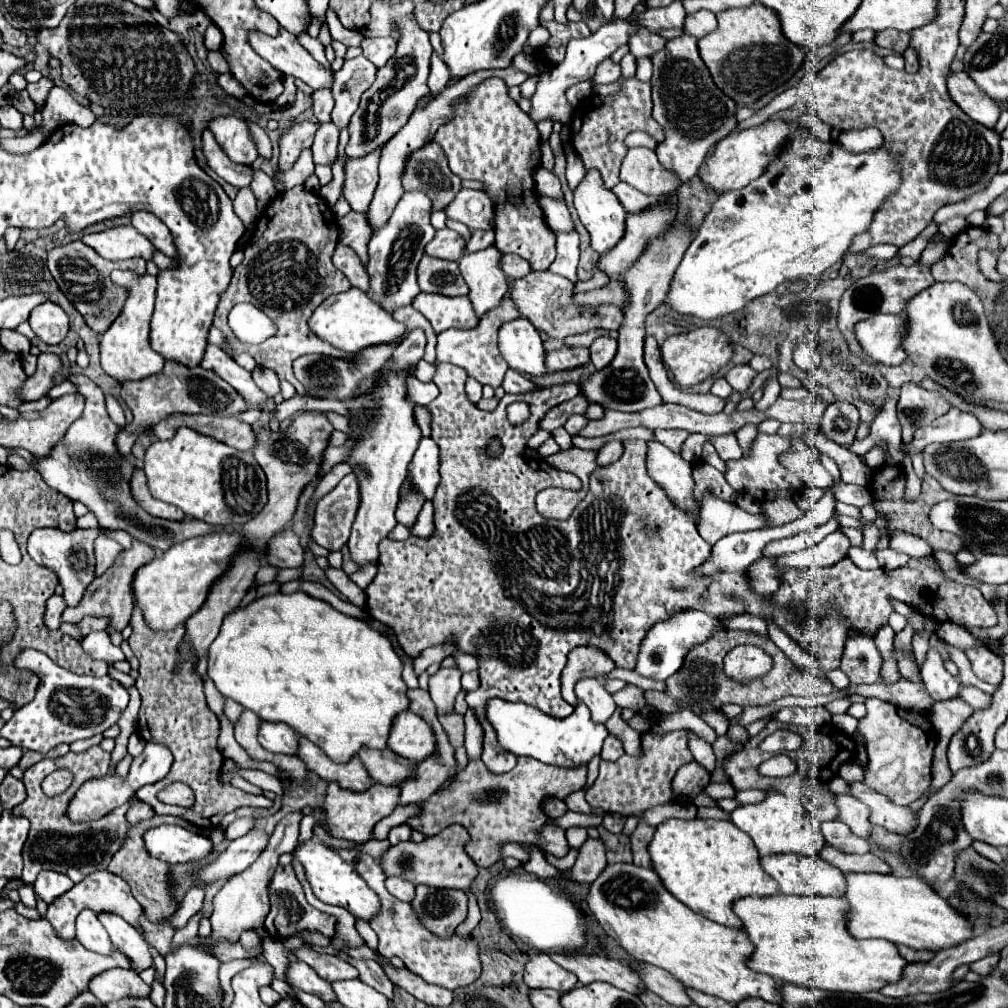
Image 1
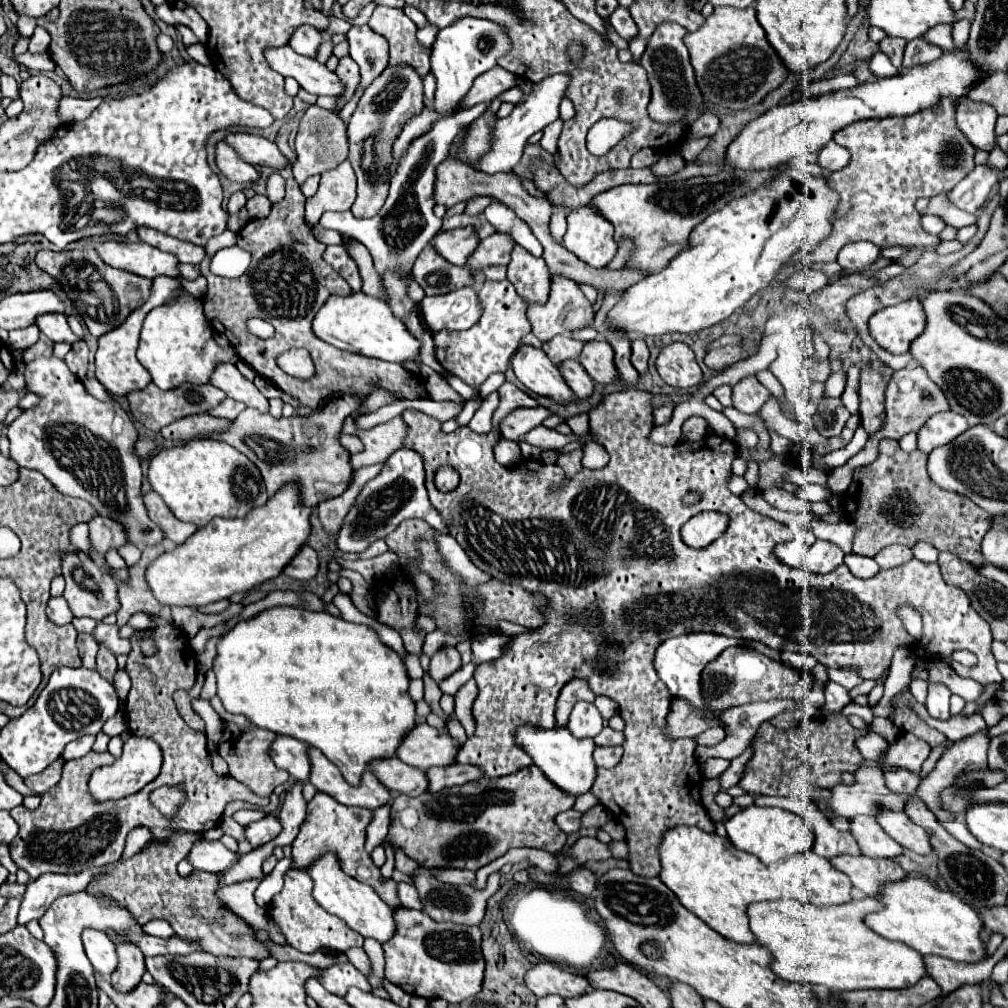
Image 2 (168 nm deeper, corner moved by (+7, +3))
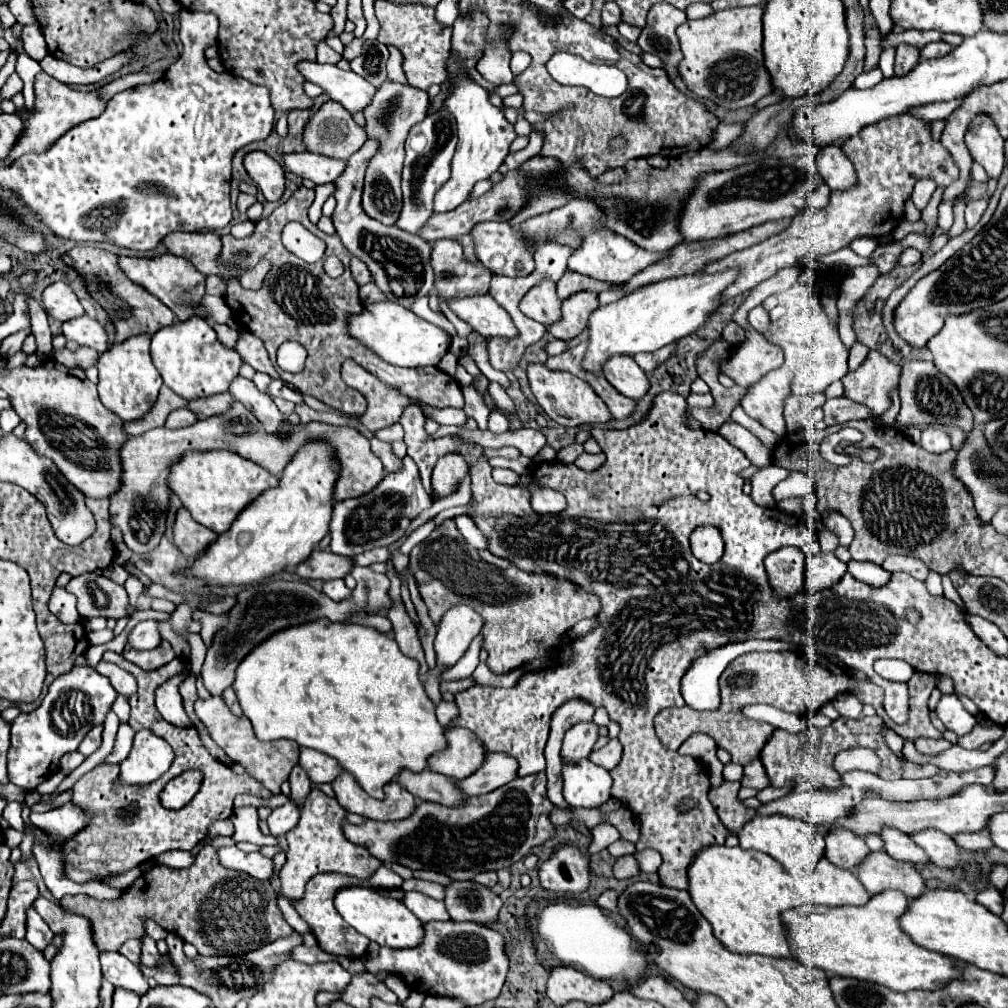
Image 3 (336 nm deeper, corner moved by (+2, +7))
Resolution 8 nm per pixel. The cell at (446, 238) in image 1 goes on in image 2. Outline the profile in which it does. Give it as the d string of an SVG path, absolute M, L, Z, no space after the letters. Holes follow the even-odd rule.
M464 226L464 228L454 228L454 230L448 230L448 232L440 232L432 240L432 244L450 264L464 266L468 256L472 256L476 246L480 244L480 238L478 238L474 226Z

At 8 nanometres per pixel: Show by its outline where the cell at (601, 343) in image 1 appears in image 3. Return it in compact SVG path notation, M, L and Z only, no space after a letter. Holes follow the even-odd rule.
M625 354L609 356L609 360L603 364L603 376L615 390L633 400L639 400L649 390L647 374L635 364L631 356Z

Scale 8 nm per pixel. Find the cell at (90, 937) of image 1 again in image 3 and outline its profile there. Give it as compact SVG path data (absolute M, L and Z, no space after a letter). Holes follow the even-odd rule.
M101 952L101 968L103 978L107 978L113 986L123 986L127 990L135 990L137 994L145 994L149 990L147 978L141 974L139 966L127 960L119 952Z

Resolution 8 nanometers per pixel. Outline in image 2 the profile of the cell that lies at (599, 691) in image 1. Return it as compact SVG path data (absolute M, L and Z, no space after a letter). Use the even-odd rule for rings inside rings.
M578 702L570 714L568 730L574 738L594 738L602 730L602 716L594 704Z

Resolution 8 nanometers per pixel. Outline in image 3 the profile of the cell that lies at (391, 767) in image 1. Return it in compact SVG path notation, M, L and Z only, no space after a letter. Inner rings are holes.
M403 768L397 774L397 782L419 800L441 802L445 806L459 806L465 798L465 794L455 786L455 782L449 776L437 774L433 770L411 772Z

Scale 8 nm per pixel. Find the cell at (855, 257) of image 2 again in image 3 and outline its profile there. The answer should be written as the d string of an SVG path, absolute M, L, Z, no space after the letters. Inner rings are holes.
M867 236L865 238L857 238L857 240L851 242L851 250L857 252L859 256L871 256L877 246L879 246L877 238L867 238Z

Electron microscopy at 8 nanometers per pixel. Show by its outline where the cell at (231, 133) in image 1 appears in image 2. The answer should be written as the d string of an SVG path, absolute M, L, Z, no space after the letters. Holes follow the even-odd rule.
M230 134L226 138L226 144L230 144L242 160L254 166L268 166L272 170L282 170L288 164L292 164L272 140L252 136L252 134Z

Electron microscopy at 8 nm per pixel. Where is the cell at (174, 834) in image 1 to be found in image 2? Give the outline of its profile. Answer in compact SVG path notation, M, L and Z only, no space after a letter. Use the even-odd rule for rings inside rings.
M200 838L192 846L192 850L188 854L188 860L192 862L194 868L222 874L222 872L228 872L240 860L240 854L230 852L222 842Z

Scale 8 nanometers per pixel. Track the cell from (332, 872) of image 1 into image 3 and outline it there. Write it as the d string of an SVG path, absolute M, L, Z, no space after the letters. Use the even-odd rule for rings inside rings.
M347 886L337 890L335 894L335 908L343 916L343 920L353 926L359 934L367 936L369 940L377 942L379 946L389 946L389 948L413 948L421 942L421 926L423 922L405 908L401 900L381 896L373 888L365 886Z

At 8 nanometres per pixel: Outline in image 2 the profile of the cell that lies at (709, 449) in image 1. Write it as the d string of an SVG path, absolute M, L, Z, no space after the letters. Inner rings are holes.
M733 474L728 481L728 488L730 488L730 491L736 496L741 496L749 487L744 477L739 477Z

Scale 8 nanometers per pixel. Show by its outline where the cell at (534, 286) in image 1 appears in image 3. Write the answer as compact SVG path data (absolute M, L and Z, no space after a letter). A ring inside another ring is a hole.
M575 292L561 302L561 318L547 326L547 332L561 340L575 338L585 326L589 314L597 308L597 294Z

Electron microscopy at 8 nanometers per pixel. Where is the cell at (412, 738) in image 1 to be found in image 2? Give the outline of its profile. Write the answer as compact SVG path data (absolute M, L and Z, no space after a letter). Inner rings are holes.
M426 722L416 724L416 730L408 732L398 748L398 758L414 768L428 770L432 766L450 766L456 762L460 746L448 732L428 726Z

